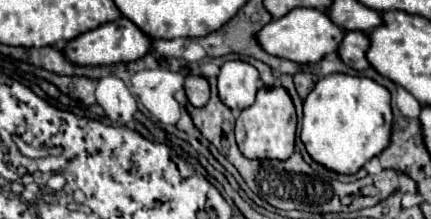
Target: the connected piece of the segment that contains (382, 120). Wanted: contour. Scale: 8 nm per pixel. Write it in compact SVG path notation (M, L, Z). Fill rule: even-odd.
M334 73L322 77L304 99L302 143L310 157L336 171L356 173L366 161L380 155L392 137L390 91L368 77Z

